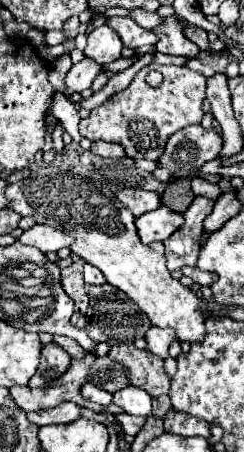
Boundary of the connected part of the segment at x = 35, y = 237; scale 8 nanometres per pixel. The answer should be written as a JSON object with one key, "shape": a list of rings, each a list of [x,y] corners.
{"shape":[[[34,225],[32,229],[24,231],[18,241],[24,245],[38,247],[42,253],[50,253],[50,251],[56,253],[58,249],[72,245],[72,235],[66,235],[64,231],[48,225]]]}

